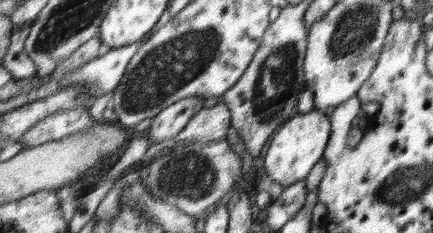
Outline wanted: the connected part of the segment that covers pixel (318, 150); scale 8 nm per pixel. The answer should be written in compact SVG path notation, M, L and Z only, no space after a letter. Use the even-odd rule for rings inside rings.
M320 110L310 111L310 113L297 114L278 131L274 133L270 147L266 151L264 169L270 179L279 183L283 188L294 185L312 173L314 166L317 166L321 159L324 158L324 147L328 139L332 138L330 133L330 119L320 113Z

